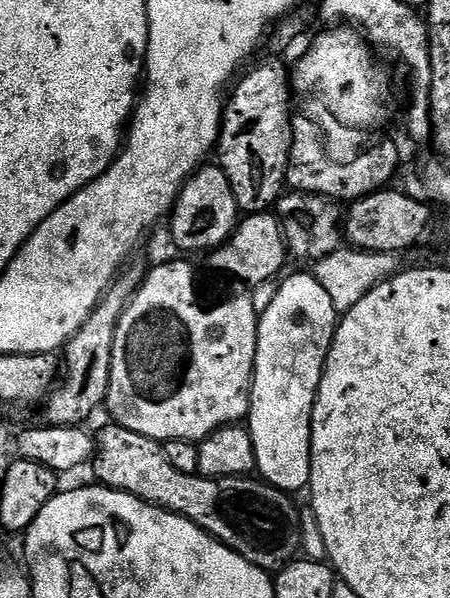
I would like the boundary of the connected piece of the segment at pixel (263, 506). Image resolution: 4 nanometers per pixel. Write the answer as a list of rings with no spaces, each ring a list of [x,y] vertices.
[[[109,422],[109,425],[102,430],[101,433],[96,433],[95,436],[95,459],[92,461],[91,467],[93,466],[93,472],[98,476],[100,483],[104,487],[112,488],[115,492],[126,492],[132,496],[137,496],[143,502],[148,504],[154,504],[157,508],[165,508],[169,512],[174,512],[181,516],[182,521],[194,524],[201,528],[202,533],[208,534],[216,543],[226,544],[233,551],[240,554],[247,562],[251,562],[255,566],[264,568],[266,570],[277,570],[282,566],[290,563],[298,555],[301,545],[301,520],[302,513],[297,513],[297,508],[293,505],[294,497],[286,491],[281,491],[278,488],[273,487],[270,483],[266,483],[261,478],[250,478],[249,476],[224,476],[216,480],[210,476],[203,476],[200,474],[183,474],[179,470],[175,470],[175,466],[171,466],[171,462],[167,458],[165,453],[165,445],[160,440],[152,440],[147,438],[143,434],[135,434],[135,430],[127,430],[122,424],[116,422]]]

